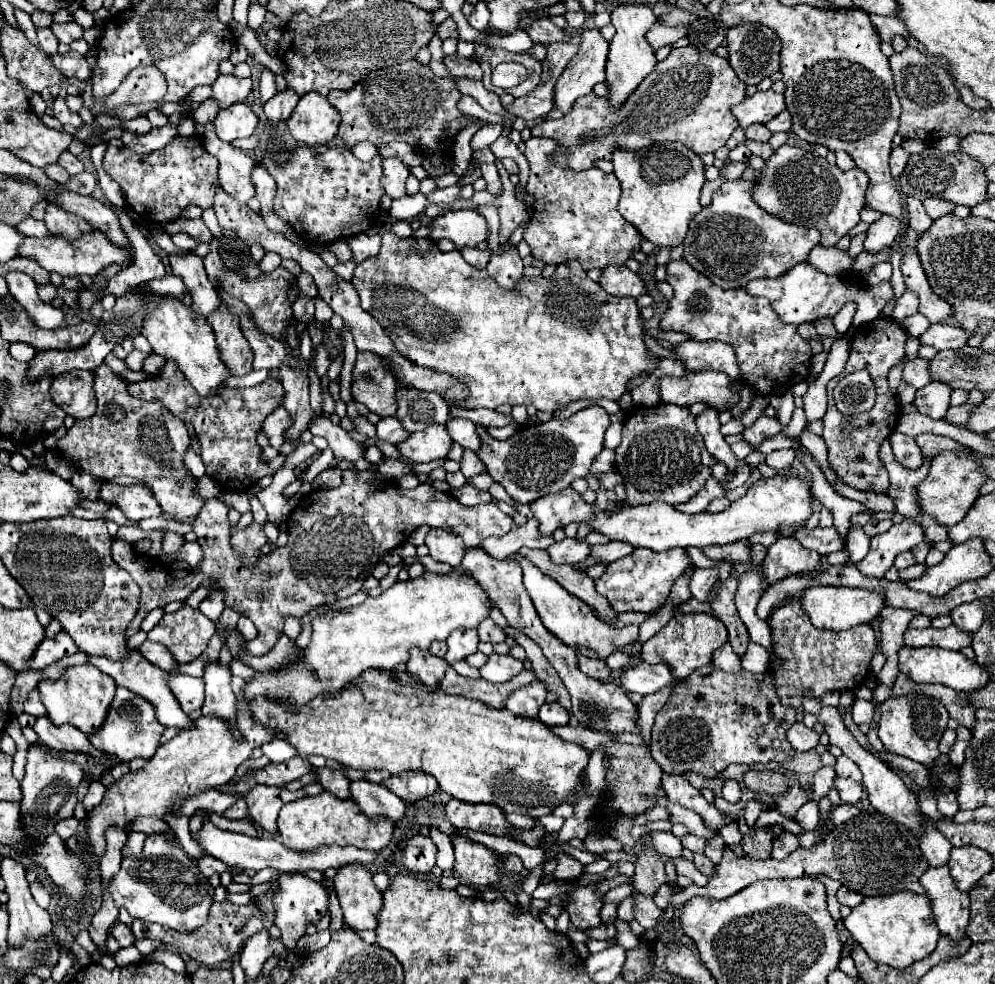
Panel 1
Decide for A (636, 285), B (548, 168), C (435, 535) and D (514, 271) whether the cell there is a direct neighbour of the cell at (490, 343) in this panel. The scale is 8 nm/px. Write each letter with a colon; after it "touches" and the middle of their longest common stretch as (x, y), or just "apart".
A: touches (613, 294)
B: touches (574, 259)
C: apart
D: touches (501, 286)

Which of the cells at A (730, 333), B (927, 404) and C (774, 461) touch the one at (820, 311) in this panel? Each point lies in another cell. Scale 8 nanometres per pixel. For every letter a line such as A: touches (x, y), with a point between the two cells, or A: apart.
A: touches (770, 306)
B: apart
C: apart

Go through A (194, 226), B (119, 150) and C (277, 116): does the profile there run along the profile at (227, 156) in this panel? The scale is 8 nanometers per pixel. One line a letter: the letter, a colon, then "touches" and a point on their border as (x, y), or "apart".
A: apart
B: touches (213, 157)
C: apart

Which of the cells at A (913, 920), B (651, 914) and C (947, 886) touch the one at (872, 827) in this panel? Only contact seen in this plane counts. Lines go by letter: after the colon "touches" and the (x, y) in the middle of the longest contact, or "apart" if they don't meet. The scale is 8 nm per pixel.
A: touches (895, 892)
B: touches (656, 903)
C: touches (920, 881)

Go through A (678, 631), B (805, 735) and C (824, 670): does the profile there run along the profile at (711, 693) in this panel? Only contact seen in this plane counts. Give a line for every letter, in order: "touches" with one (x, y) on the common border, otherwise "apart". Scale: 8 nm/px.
A: touches (697, 668)
B: touches (787, 740)
C: touches (778, 695)

